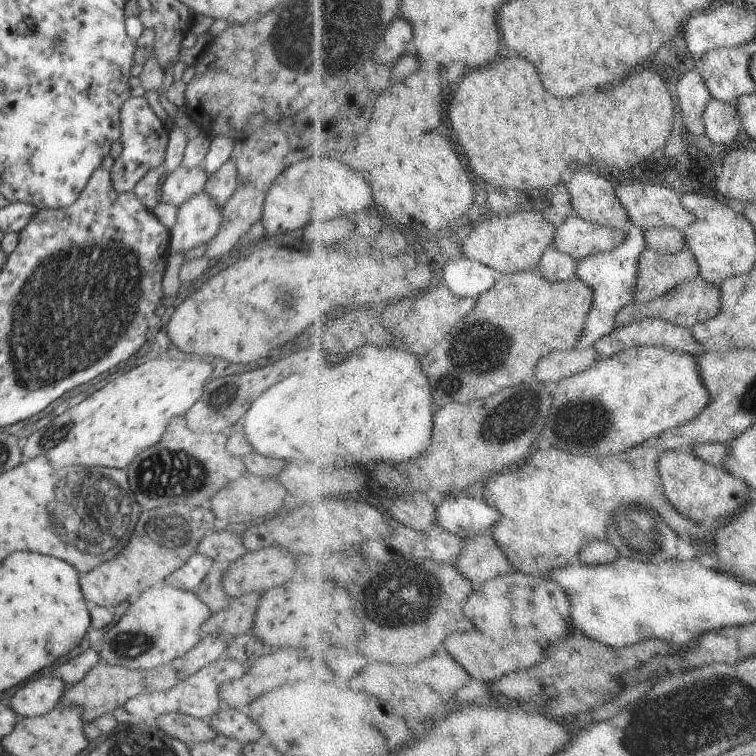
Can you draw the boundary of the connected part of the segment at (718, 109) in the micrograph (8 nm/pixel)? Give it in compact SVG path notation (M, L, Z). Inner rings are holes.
M712 99L705 112L707 136L716 144L738 146L745 136L743 118L737 105Z

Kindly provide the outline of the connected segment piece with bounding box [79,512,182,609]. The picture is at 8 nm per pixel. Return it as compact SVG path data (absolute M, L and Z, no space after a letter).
M152 512L142 514L125 547L114 558L101 562L88 572L80 573L79 585L86 602L112 609L116 602L124 602L120 598L130 600L136 598L147 587L164 584L164 578L182 566L182 560L176 558L174 552L160 546L146 534L148 516L152 516Z

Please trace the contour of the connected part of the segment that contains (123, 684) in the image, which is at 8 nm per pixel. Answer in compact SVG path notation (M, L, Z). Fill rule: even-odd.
M100 661L92 670L89 670L84 678L76 684L66 685L60 702L66 705L76 705L82 709L82 718L89 726L95 718L108 714L123 704L132 696L142 693L140 686L141 671L131 671L123 666L114 666L107 662Z

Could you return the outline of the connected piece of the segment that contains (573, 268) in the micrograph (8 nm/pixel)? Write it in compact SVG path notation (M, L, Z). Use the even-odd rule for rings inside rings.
M553 245L547 250L538 270L552 283L564 282L577 276L579 266L580 260Z

